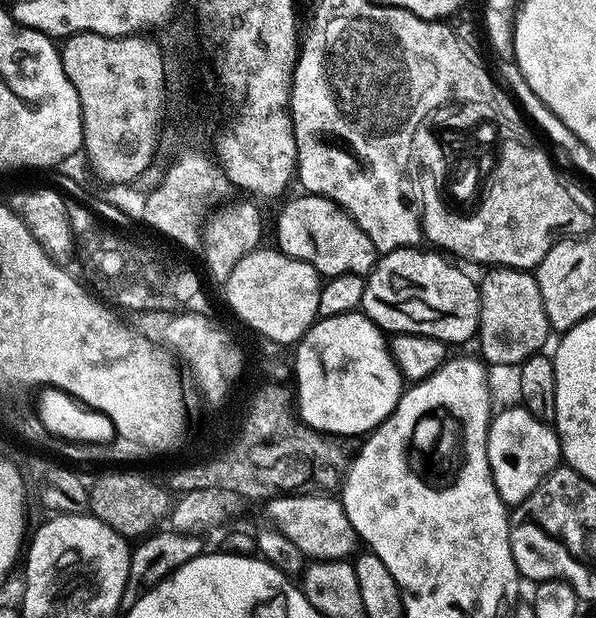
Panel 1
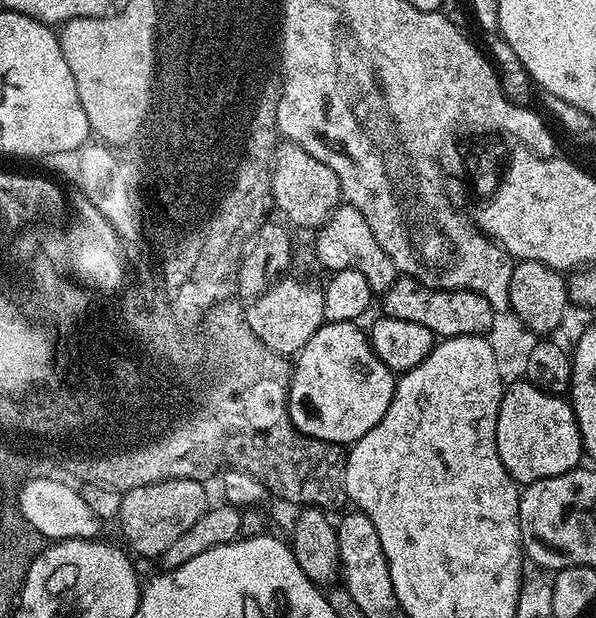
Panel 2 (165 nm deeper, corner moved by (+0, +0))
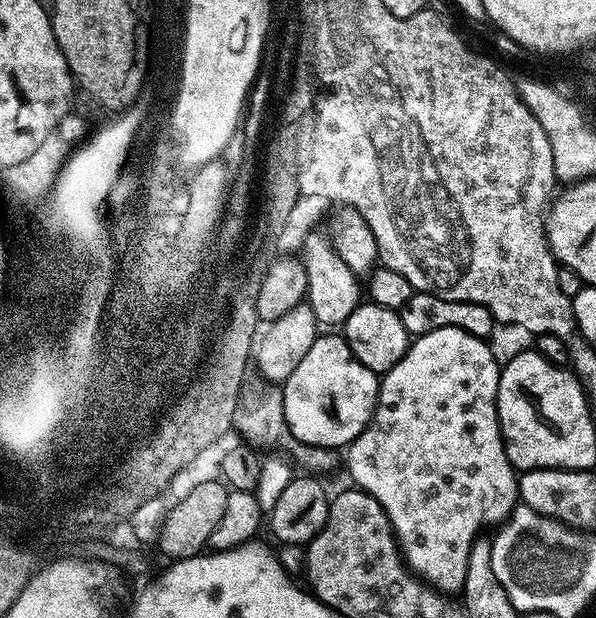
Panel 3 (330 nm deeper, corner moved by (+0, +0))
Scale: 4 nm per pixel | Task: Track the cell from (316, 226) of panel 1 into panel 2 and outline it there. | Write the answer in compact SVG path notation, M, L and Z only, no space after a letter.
M344 202L333 209L327 220L315 229L316 256L332 272L341 272L349 268L358 270L358 274L366 274L373 294L382 294L390 290L390 286L398 278L394 262L390 262L390 254L378 246L378 238L374 238L374 230L370 230L370 222L362 218L355 206Z

